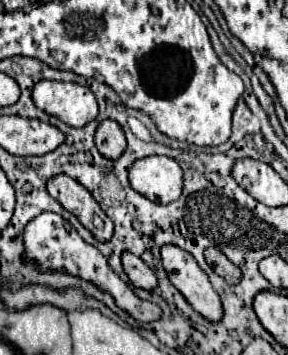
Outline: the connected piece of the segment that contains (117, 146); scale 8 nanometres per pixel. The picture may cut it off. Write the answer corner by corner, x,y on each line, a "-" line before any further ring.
103,120
95,132
95,144
99,148
99,152
105,156
105,158
111,158
111,160
117,160
125,146
127,146
127,140
125,140
125,132
123,128
115,122
115,120

